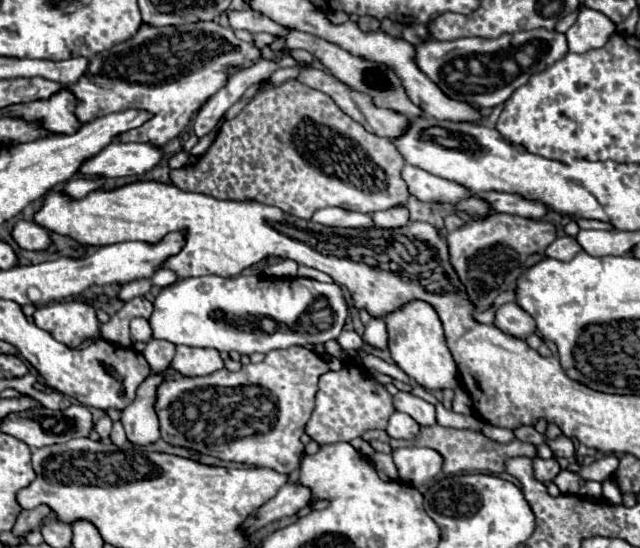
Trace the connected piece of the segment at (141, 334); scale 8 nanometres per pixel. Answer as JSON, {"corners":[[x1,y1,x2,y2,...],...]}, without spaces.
{"corners":[[131,321,131,335,133,335,133,341,149,341,151,329,145,327,145,321]]}

